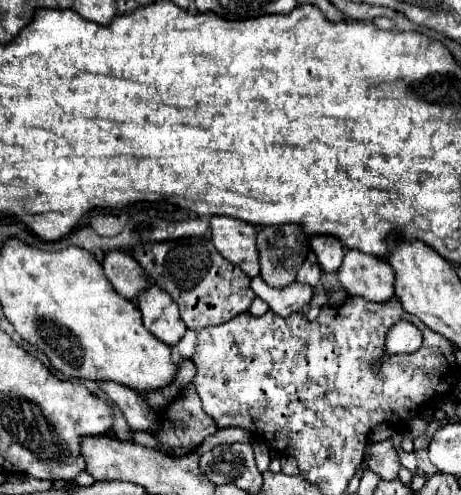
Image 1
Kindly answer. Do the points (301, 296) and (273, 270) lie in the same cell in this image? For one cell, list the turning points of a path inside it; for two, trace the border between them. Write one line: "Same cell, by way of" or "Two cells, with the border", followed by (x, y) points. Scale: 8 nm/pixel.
Two cells, with the border (259, 275), (269, 285), (272, 285), (276, 288), (285, 288), (286, 286), (288, 286), (288, 284), (292, 284), (292, 282), (296, 281)

